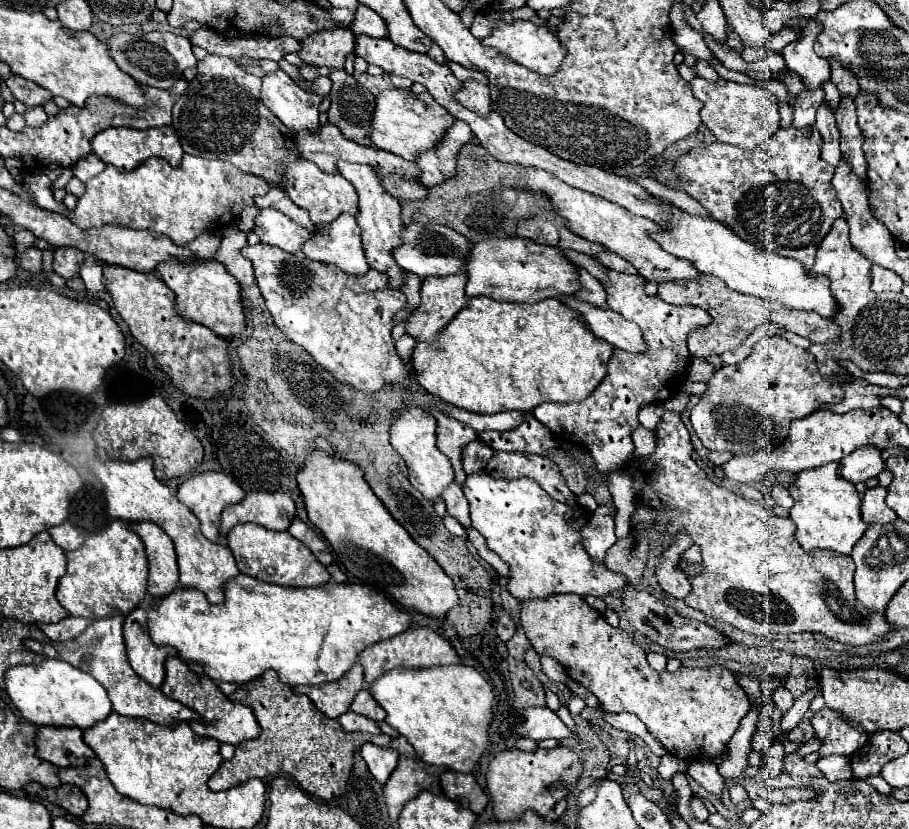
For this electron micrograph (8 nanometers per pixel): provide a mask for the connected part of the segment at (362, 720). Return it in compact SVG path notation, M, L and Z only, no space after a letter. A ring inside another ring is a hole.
M351 710L345 712L343 716L339 716L337 720L341 722L343 730L349 730L349 732L359 730L359 732L369 732L369 734L379 734L379 728L377 728L377 724L371 718L361 716L361 714L355 714Z

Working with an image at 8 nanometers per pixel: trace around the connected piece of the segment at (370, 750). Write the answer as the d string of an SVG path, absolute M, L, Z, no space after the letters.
M369 742L363 744L361 756L367 762L373 778L381 784L387 782L387 778L391 776L391 772L397 766L397 760L399 760L399 754L393 748L381 748L381 746L375 746L375 744L369 744Z

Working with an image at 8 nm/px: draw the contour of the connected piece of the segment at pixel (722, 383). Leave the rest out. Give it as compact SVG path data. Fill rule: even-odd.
M773 336L771 340L761 342L749 358L741 364L723 366L711 380L701 396L699 404L691 410L691 424L701 444L707 450L727 450L731 454L753 454L753 452L769 452L779 448L789 436L789 424L793 420L805 418L813 414L821 404L839 404L843 400L843 388L839 382L831 378L823 378L817 370L815 356L809 350L797 348L789 344L781 336Z

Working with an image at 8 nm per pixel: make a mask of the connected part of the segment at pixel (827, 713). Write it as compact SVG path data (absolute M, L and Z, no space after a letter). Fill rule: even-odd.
M823 708L819 710L813 720L811 720L817 738L823 742L819 748L819 756L831 756L831 754L839 754L839 756L851 756L855 750L859 750L869 734L865 730L861 730L859 726L849 724L841 712L835 712L831 708Z

